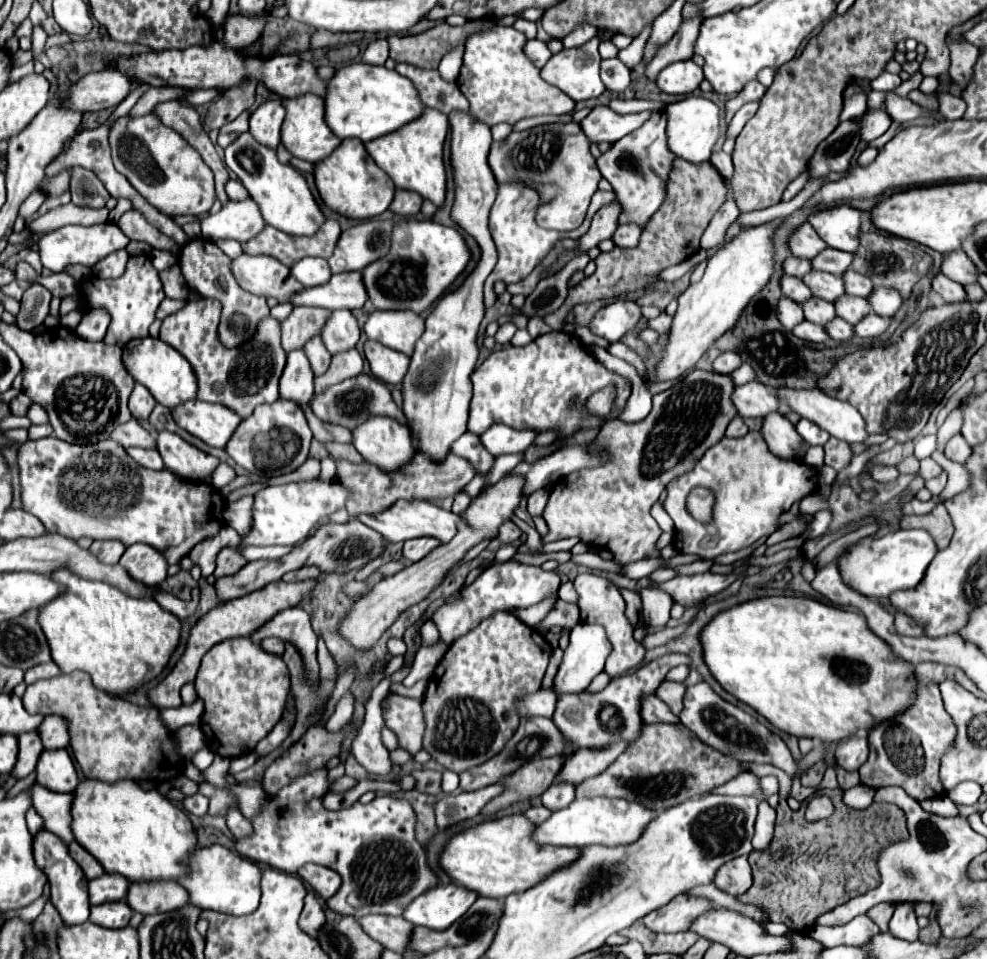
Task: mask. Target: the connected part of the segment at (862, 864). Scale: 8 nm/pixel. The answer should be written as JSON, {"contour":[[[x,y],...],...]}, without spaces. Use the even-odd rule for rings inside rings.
{"contour":[[[842,789],[832,791],[836,791],[836,813],[830,819],[816,823],[808,823],[804,819],[808,801],[804,801],[798,811],[792,811],[784,799],[780,801],[776,809],[778,817],[770,849],[750,853],[754,883],[744,895],[738,897],[738,901],[762,909],[768,919],[774,919],[778,923],[786,921],[784,925],[798,933],[810,933],[820,915],[832,911],[834,907],[850,901],[856,895],[854,891],[848,893],[844,889],[848,875],[862,875],[864,879],[868,879],[868,889],[876,887],[880,881],[876,867],[878,851],[884,845],[908,835],[906,817],[896,805],[872,803],[868,809],[856,811],[842,803]],[[782,847],[788,847],[786,859],[782,863],[772,863],[770,853]],[[782,867],[786,867],[790,877],[782,875]],[[766,881],[770,883],[770,887],[762,889],[762,883]]]}

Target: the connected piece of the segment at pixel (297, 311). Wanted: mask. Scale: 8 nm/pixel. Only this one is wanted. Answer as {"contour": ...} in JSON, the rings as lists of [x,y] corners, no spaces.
{"contour":[[[294,307],[288,319],[282,321],[282,347],[286,353],[302,349],[304,343],[322,331],[326,319],[330,317],[328,309],[320,307]]]}

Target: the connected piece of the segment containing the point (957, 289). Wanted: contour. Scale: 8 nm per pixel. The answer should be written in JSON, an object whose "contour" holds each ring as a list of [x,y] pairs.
{"contour":[[[944,275],[934,277],[932,289],[944,299],[944,303],[964,303],[964,301],[968,301],[964,287],[960,283],[956,283],[956,281],[950,281]]]}

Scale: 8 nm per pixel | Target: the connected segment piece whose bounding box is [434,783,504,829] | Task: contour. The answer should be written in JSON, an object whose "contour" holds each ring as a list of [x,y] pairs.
{"contour":[[[494,783],[494,785],[488,785],[488,787],[478,789],[474,793],[450,793],[450,795],[444,795],[434,805],[436,825],[440,829],[444,829],[444,827],[454,825],[458,821],[476,817],[484,809],[488,799],[498,797],[502,793],[502,789],[504,789],[502,783]]]}

